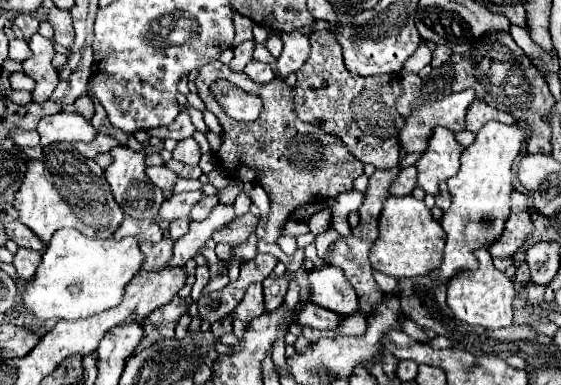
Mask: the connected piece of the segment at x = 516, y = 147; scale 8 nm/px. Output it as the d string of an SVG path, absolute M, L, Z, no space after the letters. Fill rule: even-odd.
M490 121L478 131L476 141L464 149L460 171L446 181L452 193L452 205L444 211L442 217L446 247L442 265L430 273L434 283L446 283L458 271L474 269L474 251L480 247L490 247L492 241L498 241L498 237L502 235L506 217L510 217L510 195L514 191L512 167L524 147L526 137L528 131L518 123L506 125Z

